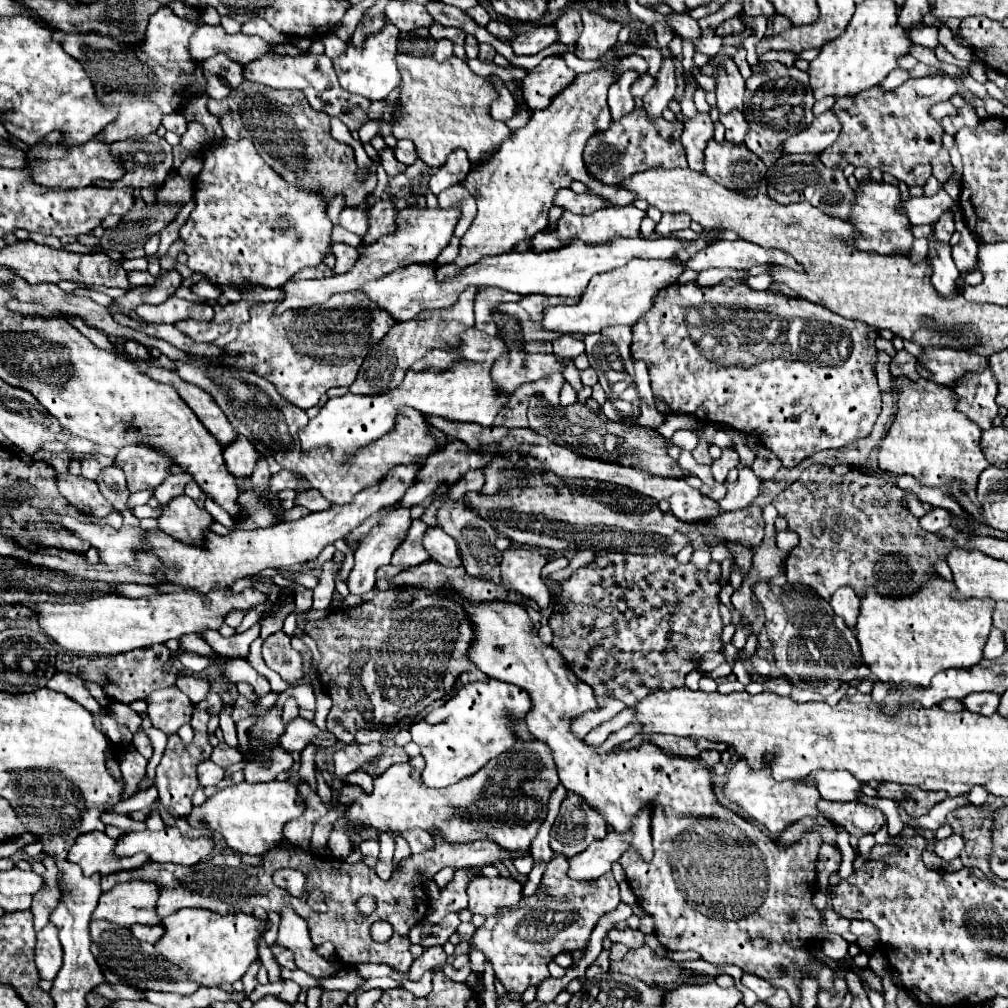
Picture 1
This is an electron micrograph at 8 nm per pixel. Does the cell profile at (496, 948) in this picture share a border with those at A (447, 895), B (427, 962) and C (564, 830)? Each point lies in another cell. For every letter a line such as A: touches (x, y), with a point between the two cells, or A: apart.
A: apart
B: apart
C: touches (562, 854)

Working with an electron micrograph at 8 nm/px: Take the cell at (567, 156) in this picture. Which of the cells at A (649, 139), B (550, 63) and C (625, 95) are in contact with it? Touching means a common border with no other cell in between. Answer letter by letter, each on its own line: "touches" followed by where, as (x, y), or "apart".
A: touches (584, 163)
B: touches (556, 95)
C: touches (607, 98)

